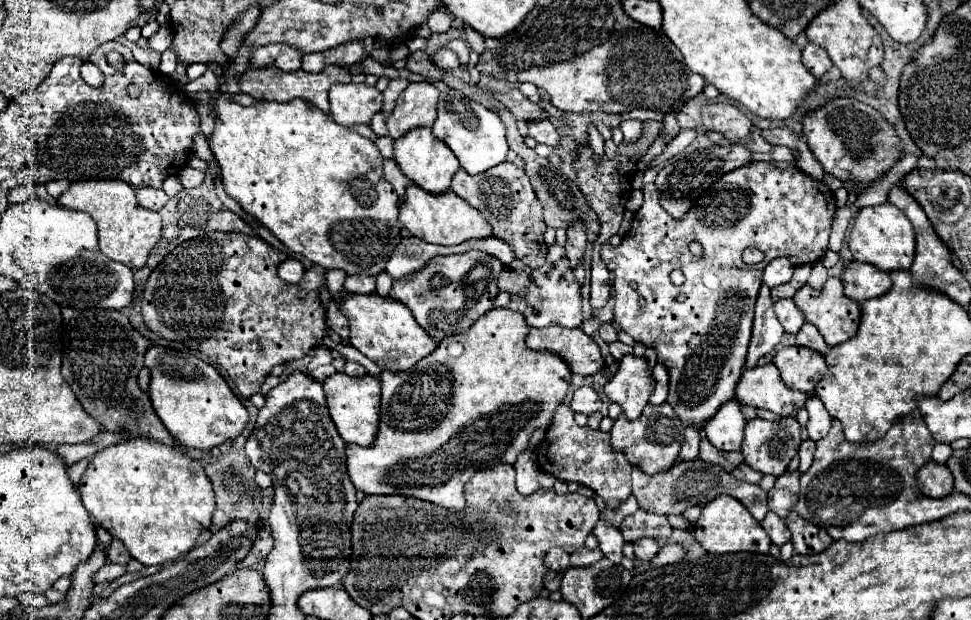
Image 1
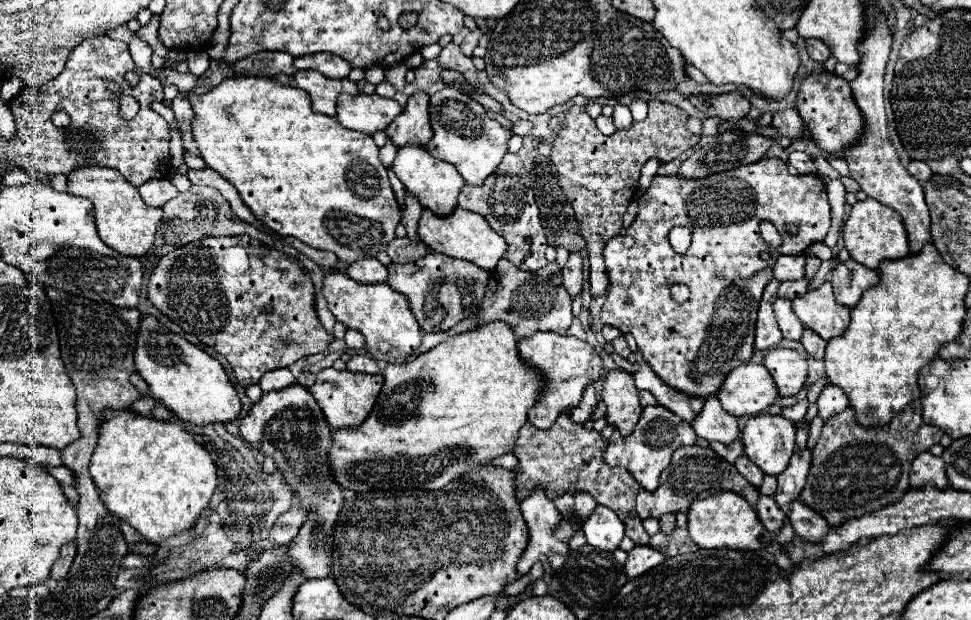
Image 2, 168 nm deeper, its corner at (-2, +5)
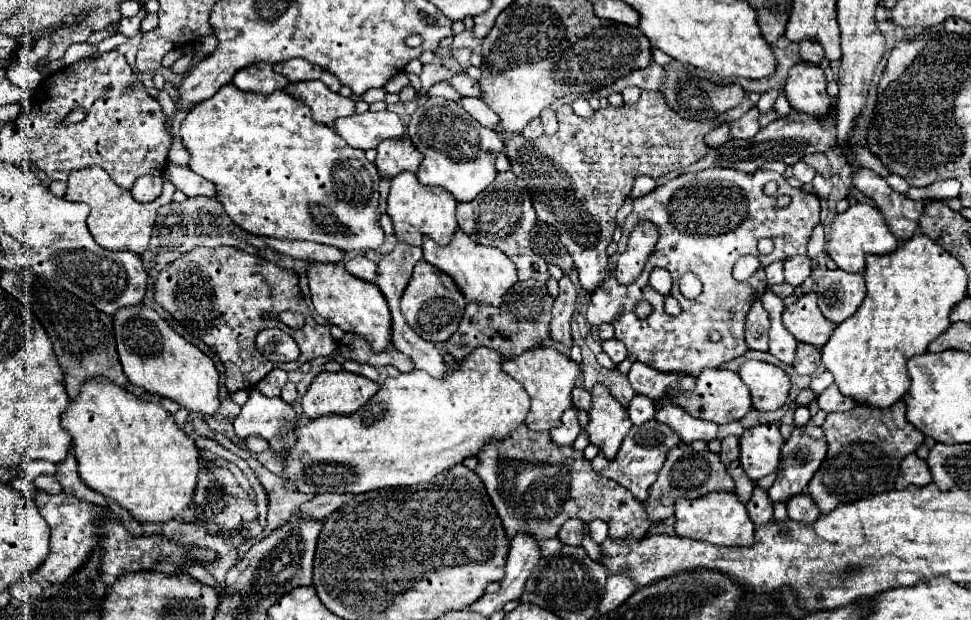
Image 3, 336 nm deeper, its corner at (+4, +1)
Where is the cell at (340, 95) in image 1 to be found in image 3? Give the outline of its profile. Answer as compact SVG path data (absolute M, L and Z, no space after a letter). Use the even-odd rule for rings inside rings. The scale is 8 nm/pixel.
M366 111L362 115L354 113L350 117L342 117L336 121L334 129L342 139L356 149L376 149L378 143L386 139L404 139L406 137L406 127L402 125L400 117L390 111L380 111L372 113Z

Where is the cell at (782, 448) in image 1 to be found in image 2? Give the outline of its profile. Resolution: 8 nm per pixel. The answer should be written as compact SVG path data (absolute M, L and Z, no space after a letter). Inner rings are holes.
M782 415L750 417L742 429L746 457L756 463L766 475L780 475L794 453L796 423Z

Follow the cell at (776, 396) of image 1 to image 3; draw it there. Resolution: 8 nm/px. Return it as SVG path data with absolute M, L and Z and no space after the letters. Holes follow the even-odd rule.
M706 369L706 371L702 371L696 377L694 391L678 391L676 399L672 399L672 405L682 407L690 415L696 415L698 419L712 421L716 425L738 421L752 409L748 387L742 383L742 379L734 371L726 371L726 369Z

